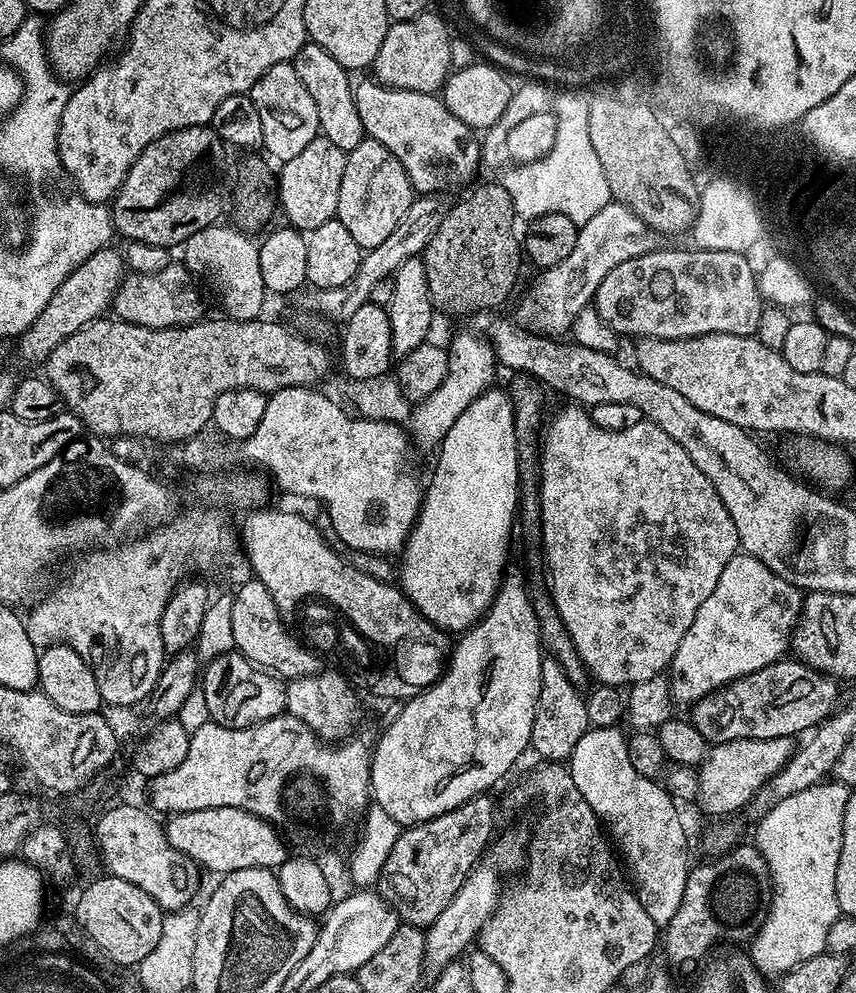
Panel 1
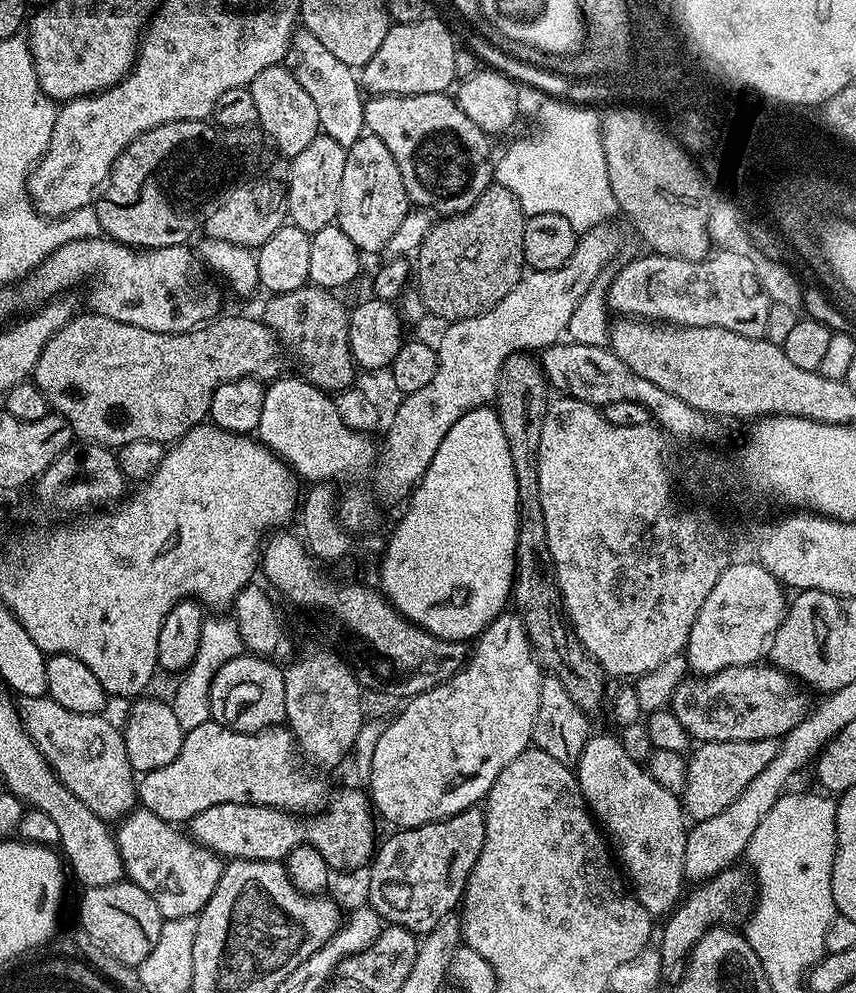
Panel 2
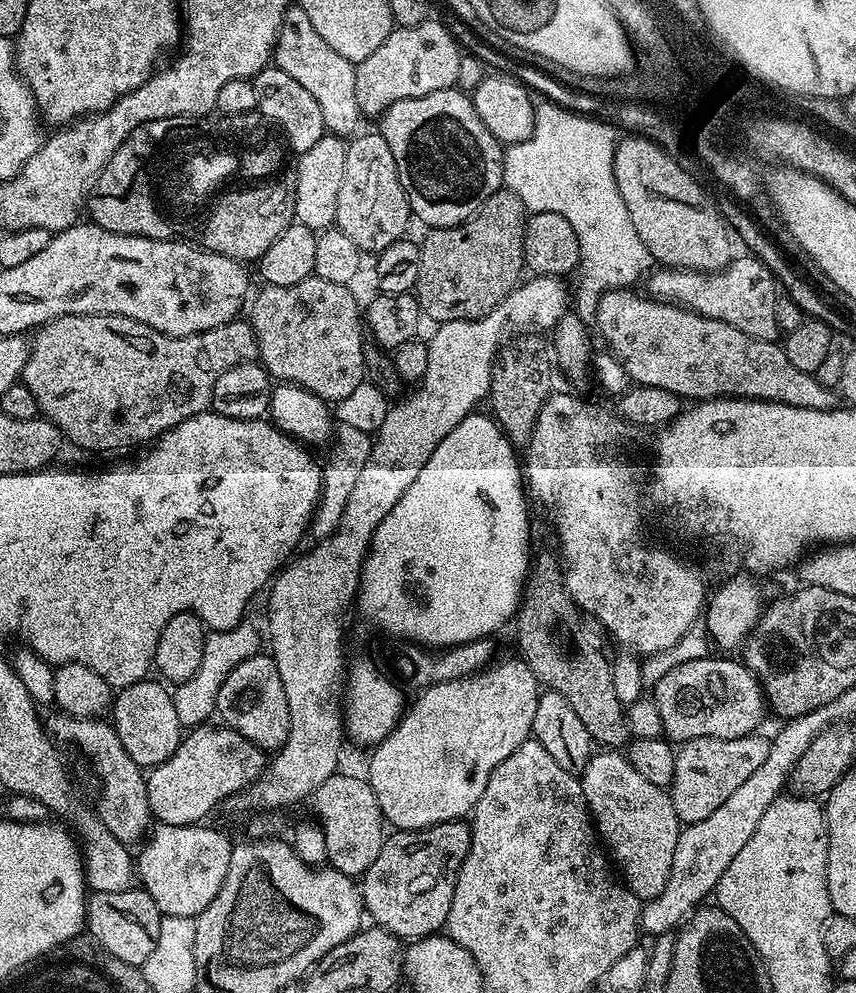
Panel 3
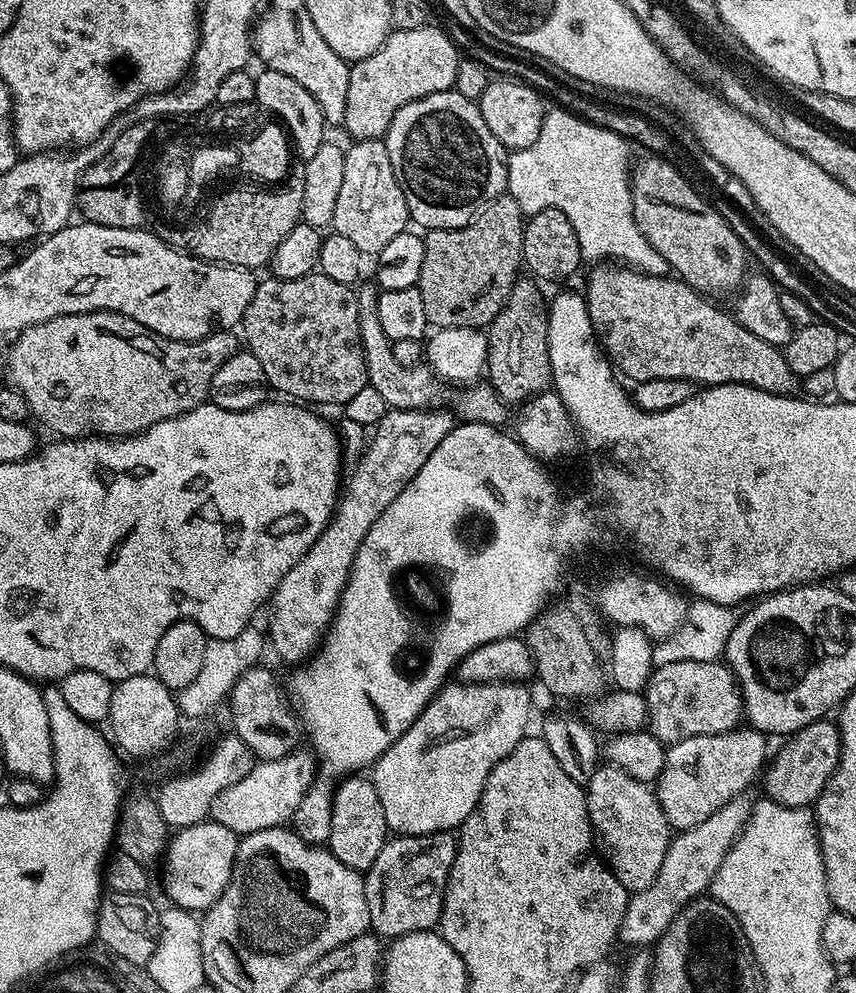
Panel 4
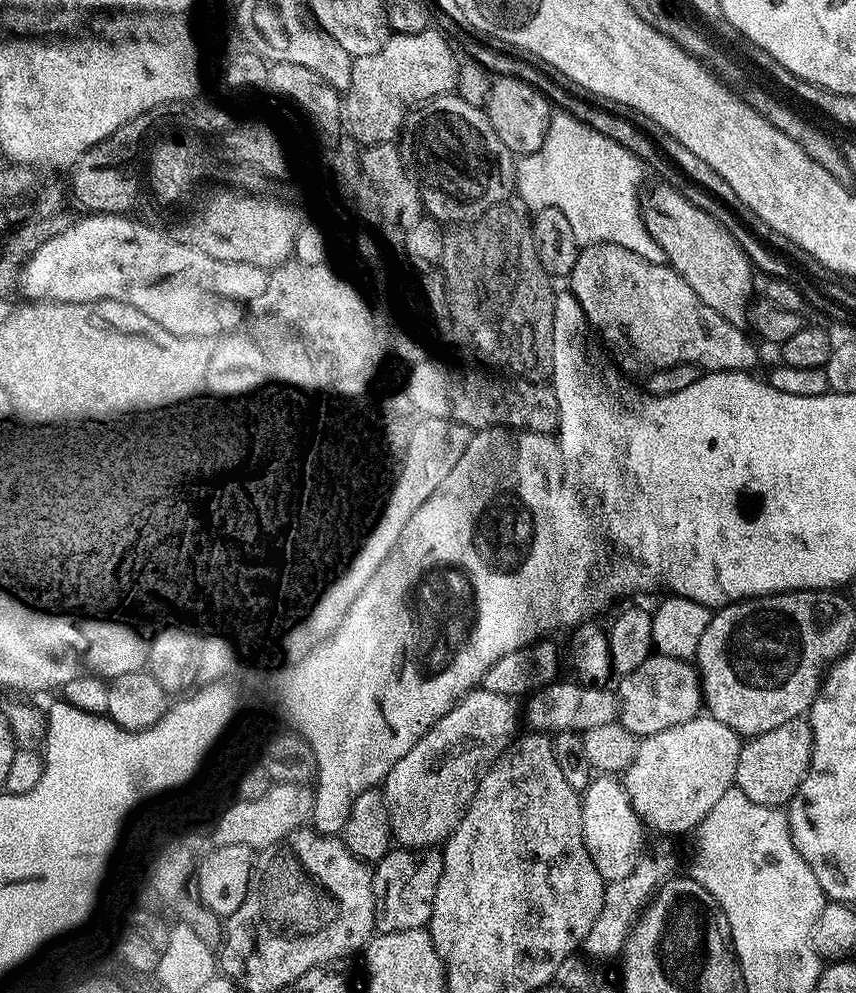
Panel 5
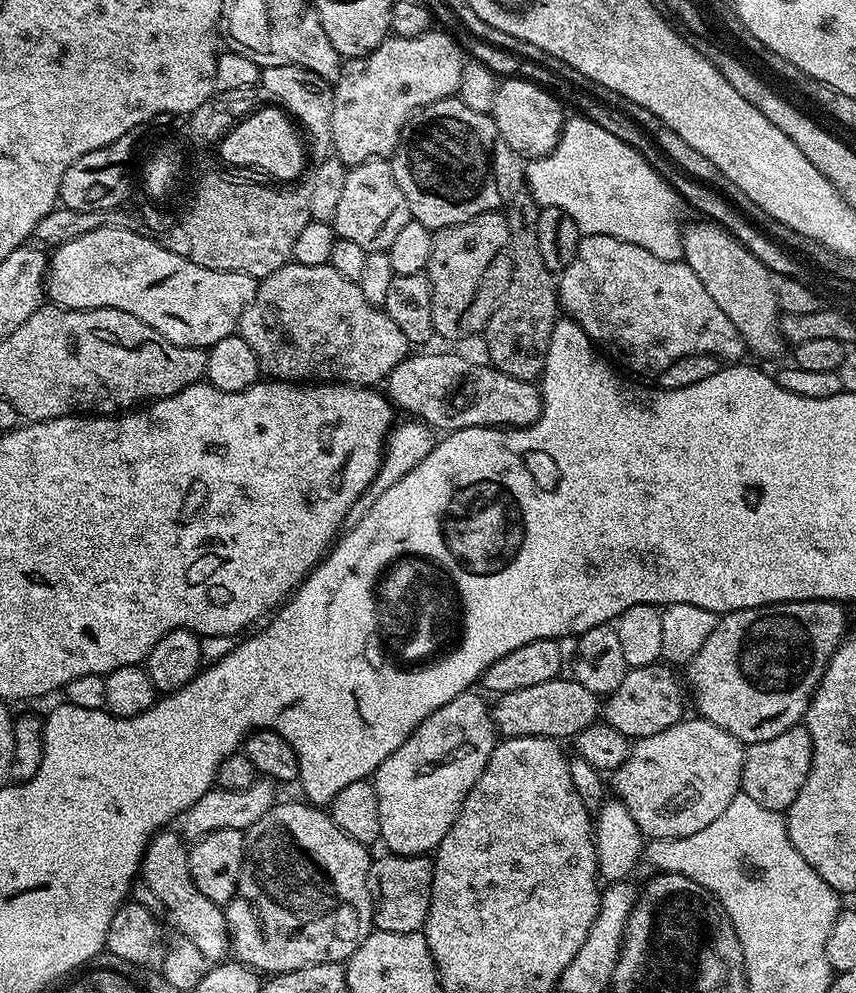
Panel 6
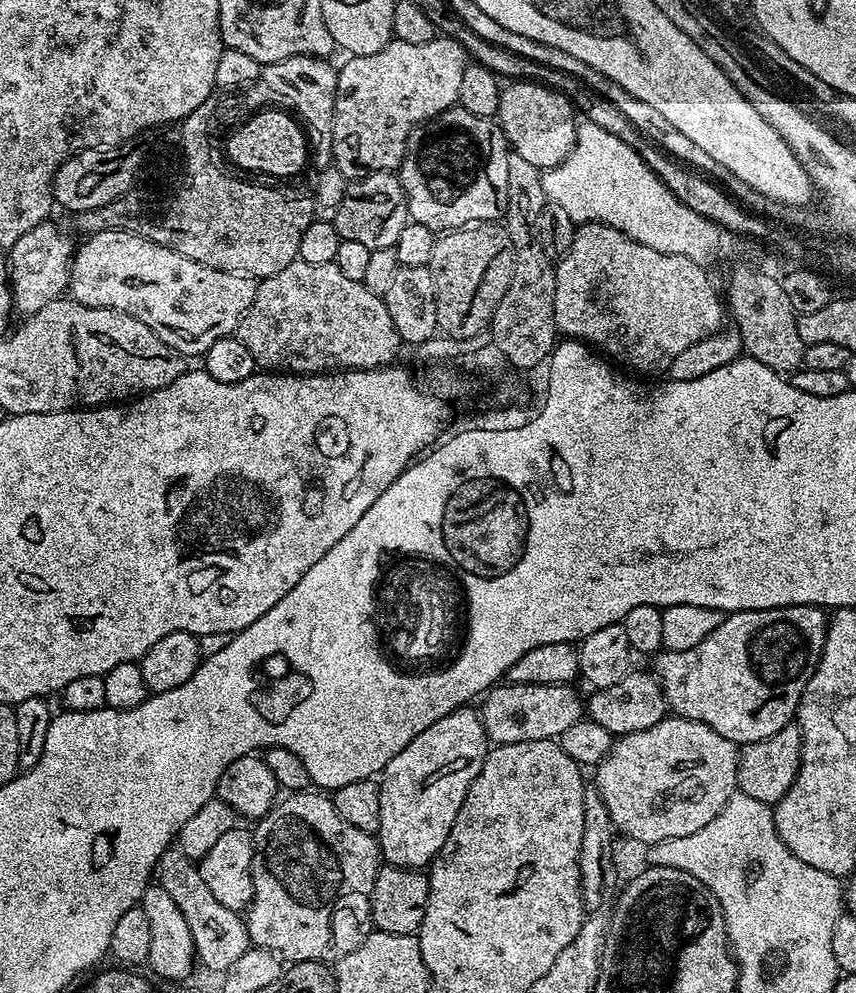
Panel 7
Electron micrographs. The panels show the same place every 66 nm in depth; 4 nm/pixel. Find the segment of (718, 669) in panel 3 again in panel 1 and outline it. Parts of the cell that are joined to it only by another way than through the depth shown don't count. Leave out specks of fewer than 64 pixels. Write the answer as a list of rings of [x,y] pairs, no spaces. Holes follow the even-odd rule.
[[[795,658],[775,660],[770,666],[762,666],[762,670],[754,670],[754,674],[744,676],[728,684],[723,690],[703,696],[691,705],[690,721],[698,732],[705,737],[709,745],[725,744],[731,740],[742,738],[782,738],[783,736],[799,737],[799,732],[815,729],[837,711],[837,681],[824,672],[814,670],[808,664]]]

